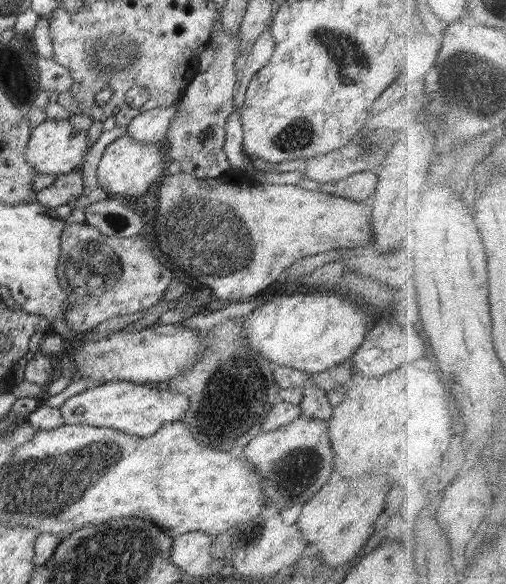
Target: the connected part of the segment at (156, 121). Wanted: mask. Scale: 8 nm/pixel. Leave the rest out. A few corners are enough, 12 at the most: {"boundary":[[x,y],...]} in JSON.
{"boundary":[[180,98],[140,113],[126,133],[139,143],[163,143]]}

